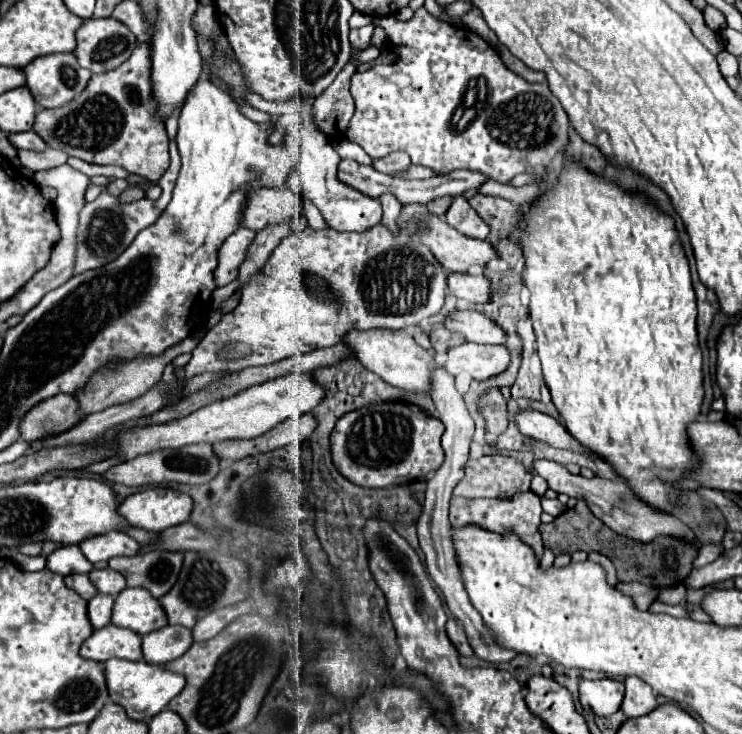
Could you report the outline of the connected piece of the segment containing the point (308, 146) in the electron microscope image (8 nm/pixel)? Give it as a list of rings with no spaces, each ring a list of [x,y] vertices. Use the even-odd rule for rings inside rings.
[[[302,104],[302,126],[298,132],[298,140],[302,146],[300,178],[302,178],[304,196],[308,200],[312,200],[312,204],[322,212],[328,226],[338,232],[362,232],[362,230],[376,226],[382,220],[380,200],[370,198],[338,180],[336,172],[338,172],[340,156],[334,152],[334,148],[326,140],[326,136],[322,136],[318,132],[318,128],[314,128],[314,122],[310,120],[310,108],[312,108],[312,104]]]

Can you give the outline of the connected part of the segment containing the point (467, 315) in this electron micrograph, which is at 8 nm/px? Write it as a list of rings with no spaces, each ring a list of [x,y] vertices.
[[[454,310],[443,321],[448,330],[460,332],[468,342],[478,344],[506,344],[504,330],[480,312],[474,310]]]

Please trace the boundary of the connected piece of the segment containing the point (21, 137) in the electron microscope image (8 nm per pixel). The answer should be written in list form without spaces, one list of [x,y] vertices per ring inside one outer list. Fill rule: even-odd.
[[[32,130],[28,132],[22,132],[22,134],[14,134],[14,136],[8,136],[8,140],[16,146],[16,148],[22,148],[22,150],[36,150],[36,152],[42,152],[46,150],[46,142]]]

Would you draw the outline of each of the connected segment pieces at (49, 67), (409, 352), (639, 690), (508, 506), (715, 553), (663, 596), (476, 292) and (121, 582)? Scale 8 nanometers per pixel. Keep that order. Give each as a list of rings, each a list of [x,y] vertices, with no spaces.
[[[48,54],[48,56],[40,56],[36,58],[32,64],[28,64],[24,68],[24,74],[26,74],[26,86],[28,90],[32,92],[36,104],[40,108],[58,108],[58,106],[64,106],[68,104],[76,94],[80,94],[92,72],[82,68],[76,60],[74,54]]]
[[[352,330],[344,338],[350,348],[354,348],[354,356],[374,374],[378,374],[386,384],[414,392],[414,394],[430,394],[432,384],[432,372],[438,368],[432,352],[420,348],[414,338],[408,332],[386,332],[386,330],[370,330],[370,332],[358,332]]]
[[[628,676],[624,680],[624,686],[626,686],[626,694],[624,694],[624,700],[622,700],[620,708],[628,718],[644,716],[658,706],[654,690],[642,678]]]
[[[520,492],[518,496],[514,496],[514,500],[490,500],[490,498],[468,500],[468,498],[458,498],[458,496],[450,498],[450,524],[454,528],[476,524],[482,530],[490,530],[490,532],[496,532],[496,534],[502,534],[502,536],[514,534],[526,546],[530,546],[538,558],[542,558],[542,554],[544,554],[542,538],[540,538],[540,532],[538,532],[540,514],[542,514],[540,498],[532,492]]]
[[[706,544],[706,546],[700,548],[698,558],[694,560],[694,566],[700,568],[702,564],[710,564],[710,562],[714,562],[722,552],[724,552],[724,546],[722,546],[722,544]]]
[[[682,584],[672,586],[672,588],[664,588],[660,590],[660,594],[656,596],[656,600],[664,602],[664,604],[680,604],[686,598],[686,590]]]
[[[448,274],[448,288],[456,298],[466,300],[468,304],[486,304],[492,300],[490,278],[484,274],[478,274],[478,276]]]
[[[112,568],[92,570],[88,576],[90,576],[92,584],[98,588],[98,592],[102,592],[102,594],[116,596],[126,588],[126,578],[120,572],[114,572]]]

